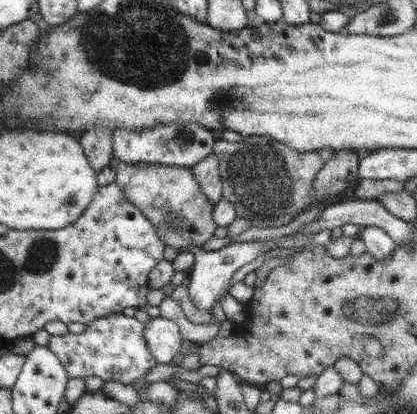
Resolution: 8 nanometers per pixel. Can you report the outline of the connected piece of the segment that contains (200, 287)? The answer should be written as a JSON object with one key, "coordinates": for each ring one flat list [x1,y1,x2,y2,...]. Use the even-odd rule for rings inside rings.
{"coordinates":[[263,240,235,242,218,250,203,250,203,248,193,246,194,262,192,263,193,267,189,271,189,280,186,284,196,306,199,309,211,311,210,309,215,305,215,301,221,300,221,297,227,294,225,291,231,285,233,275,241,267,245,267,247,263,253,263,255,259,259,259,263,253,269,253,271,249,269,242]]}

